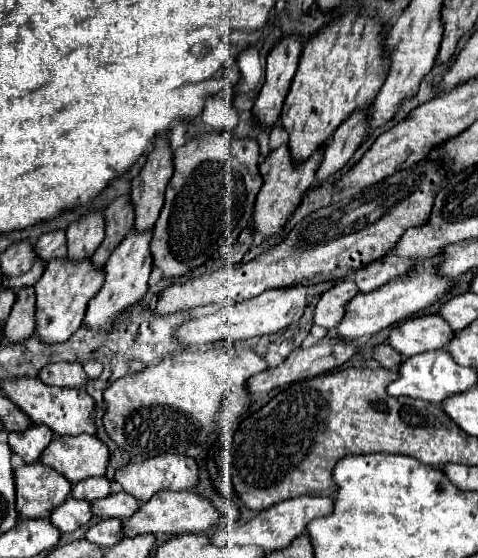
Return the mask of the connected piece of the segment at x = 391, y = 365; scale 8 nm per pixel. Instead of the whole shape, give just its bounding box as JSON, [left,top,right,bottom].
[372,344,402,370]

